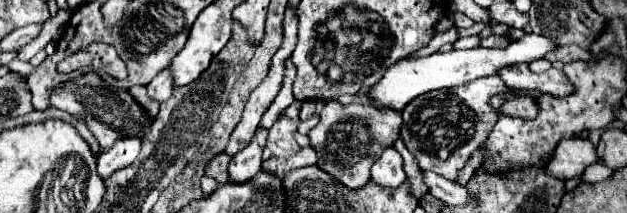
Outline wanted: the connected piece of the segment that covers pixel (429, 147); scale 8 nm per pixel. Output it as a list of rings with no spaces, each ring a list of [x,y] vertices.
[[[482,77],[464,83],[462,87],[450,87],[450,91],[432,91],[408,103],[402,111],[404,123],[400,133],[406,147],[418,157],[420,169],[434,171],[436,175],[442,175],[448,181],[458,181],[458,173],[468,163],[470,155],[484,145],[500,115],[528,119],[534,119],[538,115],[538,101],[534,95],[514,95],[506,99],[500,109],[490,105],[490,99],[494,95],[504,95],[508,91],[514,89],[508,87],[500,77]]]

